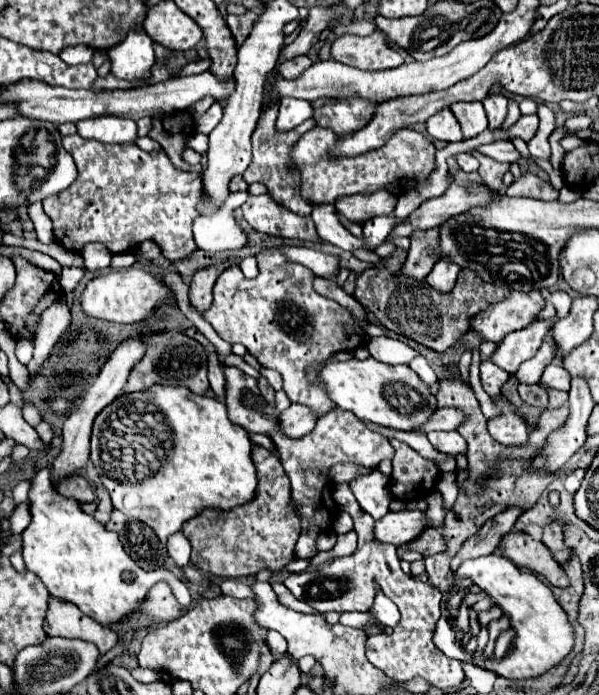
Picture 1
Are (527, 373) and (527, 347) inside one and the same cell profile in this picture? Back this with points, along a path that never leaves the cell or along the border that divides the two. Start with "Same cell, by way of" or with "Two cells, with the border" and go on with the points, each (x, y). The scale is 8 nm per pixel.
Two cells, with the border (512, 376), (519, 370), (521, 363), (532, 359), (537, 354), (539, 347), (544, 342), (544, 338), (551, 330)

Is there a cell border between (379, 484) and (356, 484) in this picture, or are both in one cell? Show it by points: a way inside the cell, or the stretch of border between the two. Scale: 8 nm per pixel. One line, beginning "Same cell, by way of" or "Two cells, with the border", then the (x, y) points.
Same cell, by way of (367, 481)

